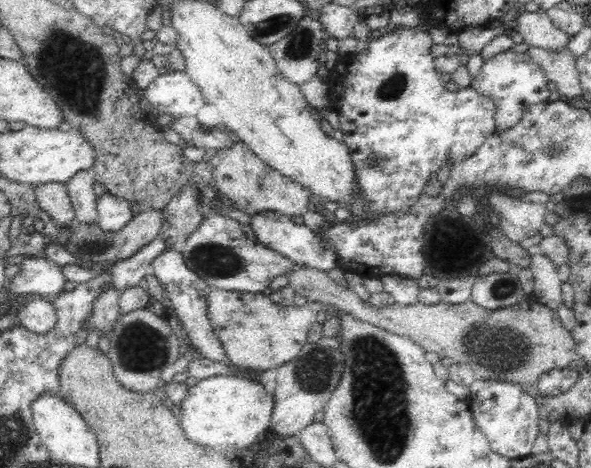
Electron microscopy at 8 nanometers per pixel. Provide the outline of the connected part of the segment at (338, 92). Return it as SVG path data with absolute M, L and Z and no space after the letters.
M401 26L392 33L384 34L376 40L369 40L368 44L367 49L356 53L356 56L349 63L339 63L335 67L335 73L333 72L333 75L331 75L333 83L328 83L329 108L337 111L340 119L340 130L343 134L342 142L348 147L353 165L355 166L358 196L360 199L366 199L366 208L368 211L373 211L377 215L387 215L389 213L395 213L395 211L409 209L417 201L417 197L423 193L429 177L436 175L437 171L443 167L443 163L448 159L460 162L471 155L475 155L477 149L487 139L487 135L491 135L491 131L494 131L494 115L496 111L494 102L489 97L478 93L476 89L471 88L471 85L461 88L458 93L452 94L447 91L445 82L439 78L440 73L434 66L434 57L430 52L430 47L433 43L429 34L423 32L423 30Z

